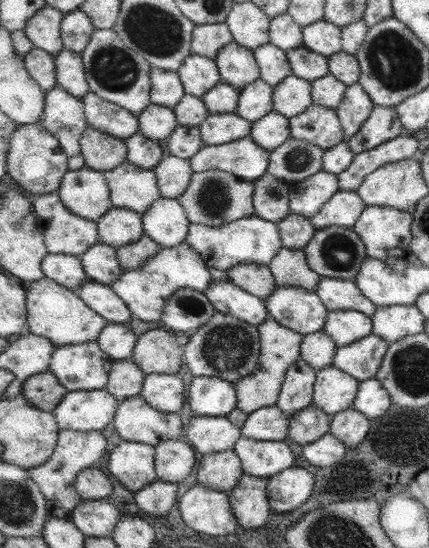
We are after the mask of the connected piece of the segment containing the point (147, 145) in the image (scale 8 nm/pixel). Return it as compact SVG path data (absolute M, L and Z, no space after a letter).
M135 133L125 140L127 144L127 161L142 169L153 170L164 157L164 151L158 140Z

